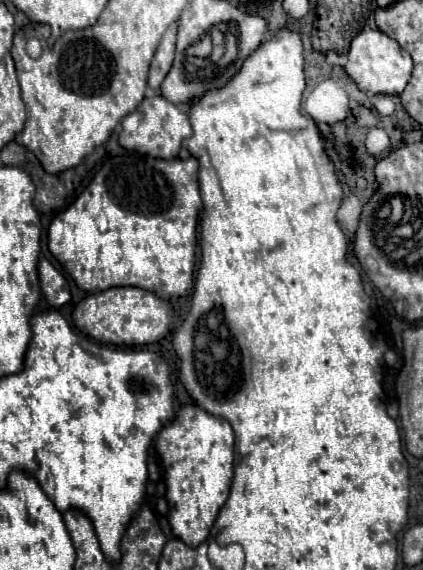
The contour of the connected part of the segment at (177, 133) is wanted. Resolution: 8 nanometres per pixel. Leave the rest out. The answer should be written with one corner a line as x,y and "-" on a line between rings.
154,95
154,97
146,97
132,113
128,113
122,119
122,131
118,135
118,143
124,149
140,151
140,154
143,155
152,155
152,157
160,157
160,159
174,159
174,157
178,157
182,141
190,135
192,135
192,127
190,127
186,111
176,107
174,103
170,103
166,97

